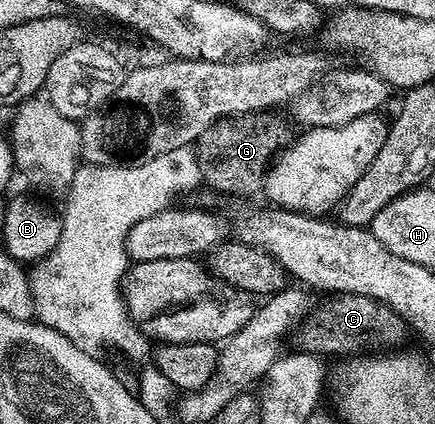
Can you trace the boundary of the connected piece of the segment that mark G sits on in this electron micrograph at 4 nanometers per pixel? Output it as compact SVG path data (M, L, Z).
M279 113L230 115L209 125L193 147L202 182L225 195L251 195L264 186L272 163L291 146L296 135L292 120L282 119Z

